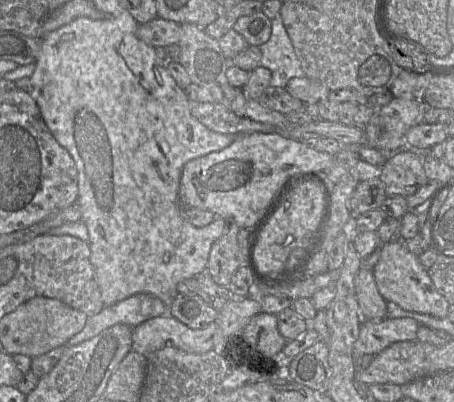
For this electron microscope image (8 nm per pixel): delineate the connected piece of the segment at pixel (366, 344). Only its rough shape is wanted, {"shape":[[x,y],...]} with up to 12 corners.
{"shape":[[408,317],[364,320],[355,349],[377,355],[396,342],[417,340]]}

